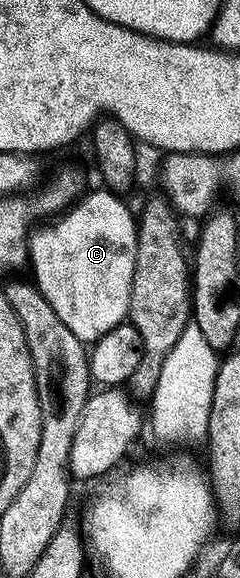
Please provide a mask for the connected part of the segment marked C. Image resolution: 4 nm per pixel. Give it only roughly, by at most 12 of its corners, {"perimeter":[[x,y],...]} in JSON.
{"perimeter":[[106,188],[30,231],[33,281],[84,344],[128,317],[137,218]]}

